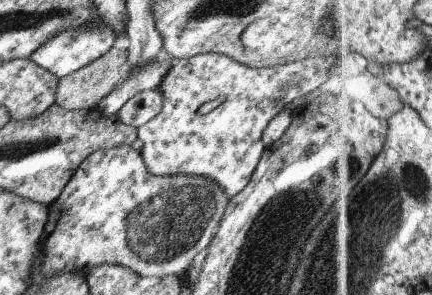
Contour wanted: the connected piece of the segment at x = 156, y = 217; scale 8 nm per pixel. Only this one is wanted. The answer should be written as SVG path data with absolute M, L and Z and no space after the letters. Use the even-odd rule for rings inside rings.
M130 145L93 151L85 157L64 184L58 197L48 205L41 237L41 277L85 273L102 264L126 266L144 276L181 277L192 259L206 248L221 221L228 198L212 180L202 176L155 176L144 165L140 152Z

